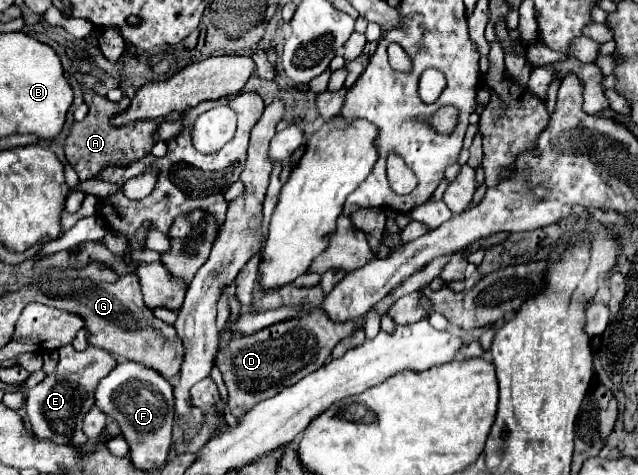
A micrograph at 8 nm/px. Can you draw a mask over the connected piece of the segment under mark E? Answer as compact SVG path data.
M64 346L58 352L60 352L60 362L56 372L48 374L38 386L34 386L28 392L28 398L26 398L28 422L32 432L38 438L48 438L56 444L82 446L82 444L88 444L88 438L82 432L82 420L86 412L94 406L96 384L98 380L108 376L118 362L110 352L96 346L88 346L82 352L74 350L72 346Z

